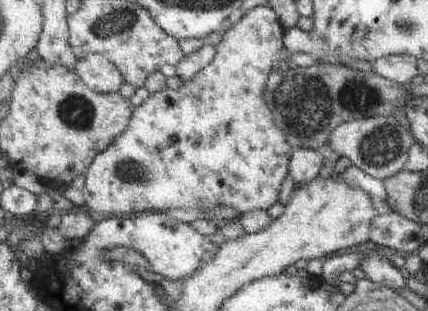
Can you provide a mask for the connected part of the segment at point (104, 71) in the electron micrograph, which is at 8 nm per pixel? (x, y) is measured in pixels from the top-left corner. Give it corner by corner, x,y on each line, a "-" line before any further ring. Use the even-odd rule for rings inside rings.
99,54
90,55
85,59
78,58
76,72
88,88
100,94
118,94
125,83
113,62

